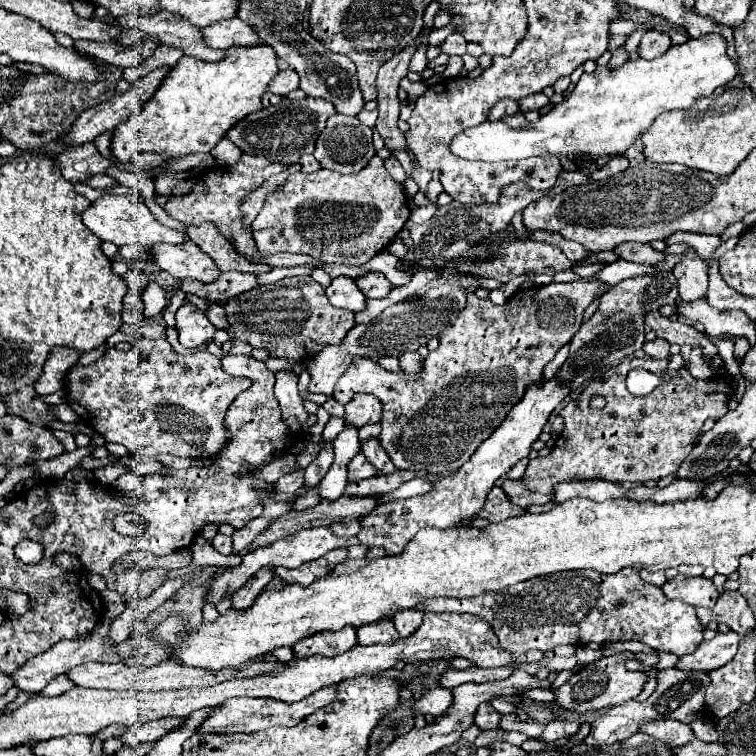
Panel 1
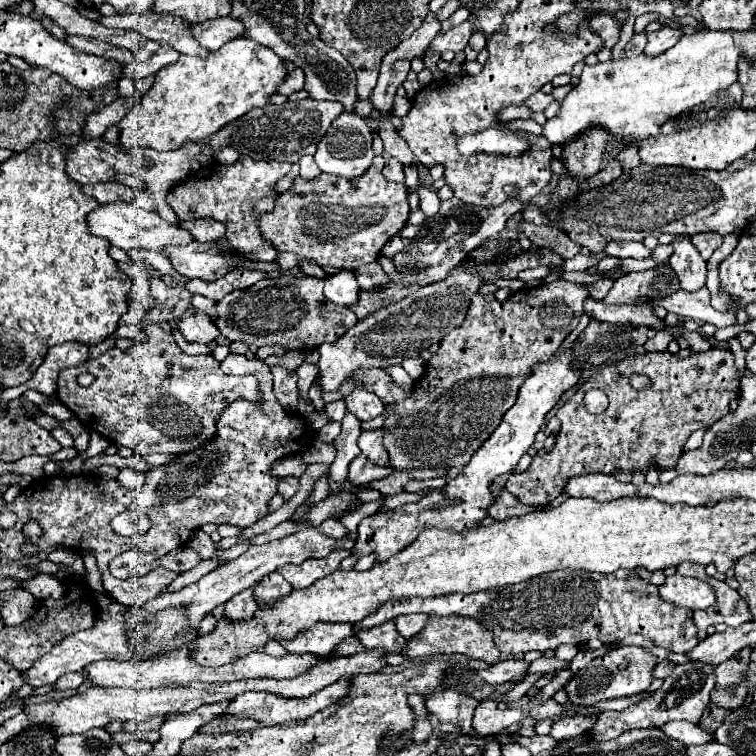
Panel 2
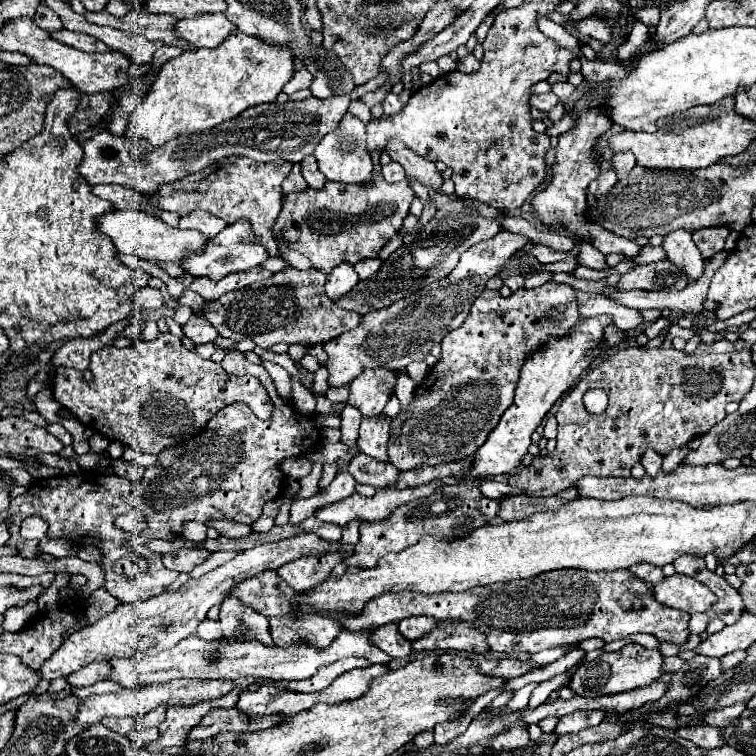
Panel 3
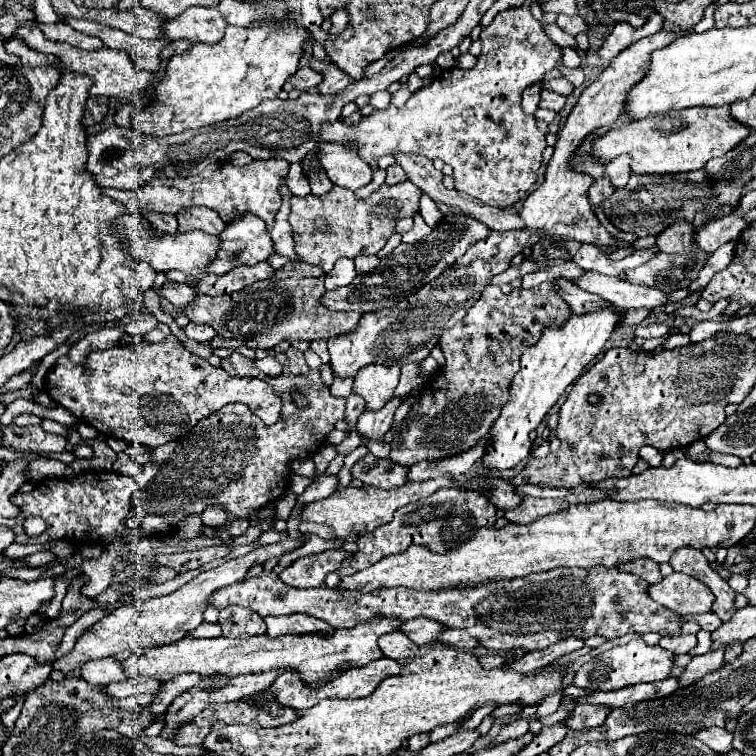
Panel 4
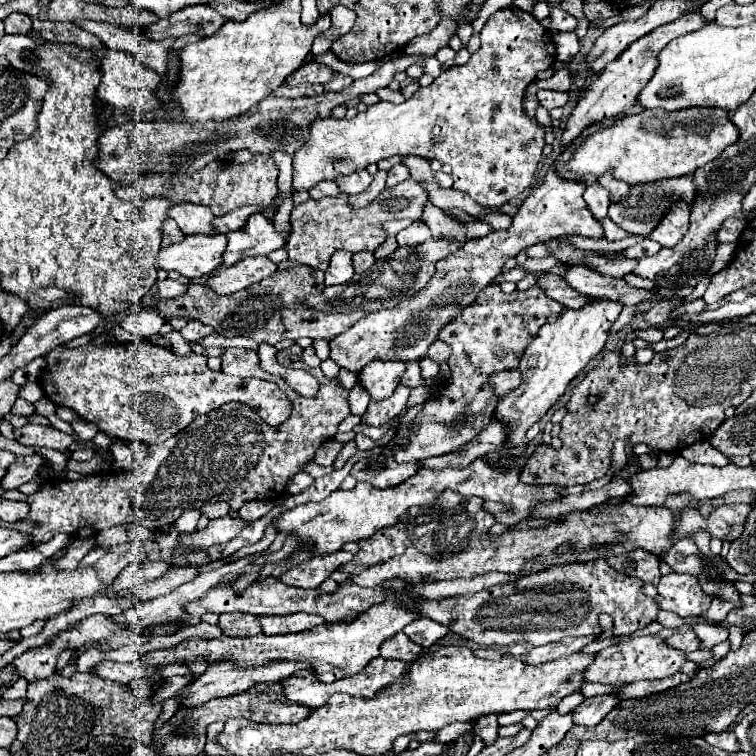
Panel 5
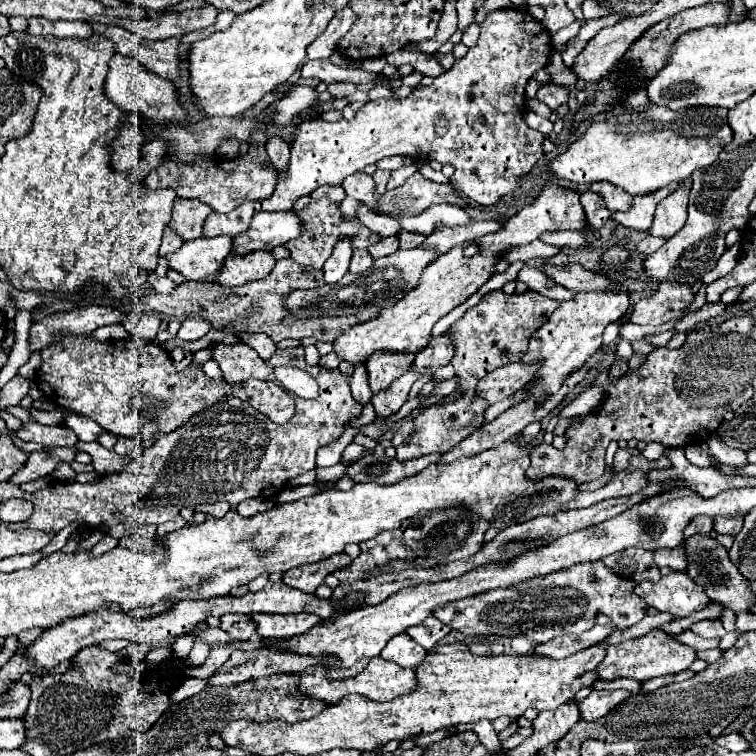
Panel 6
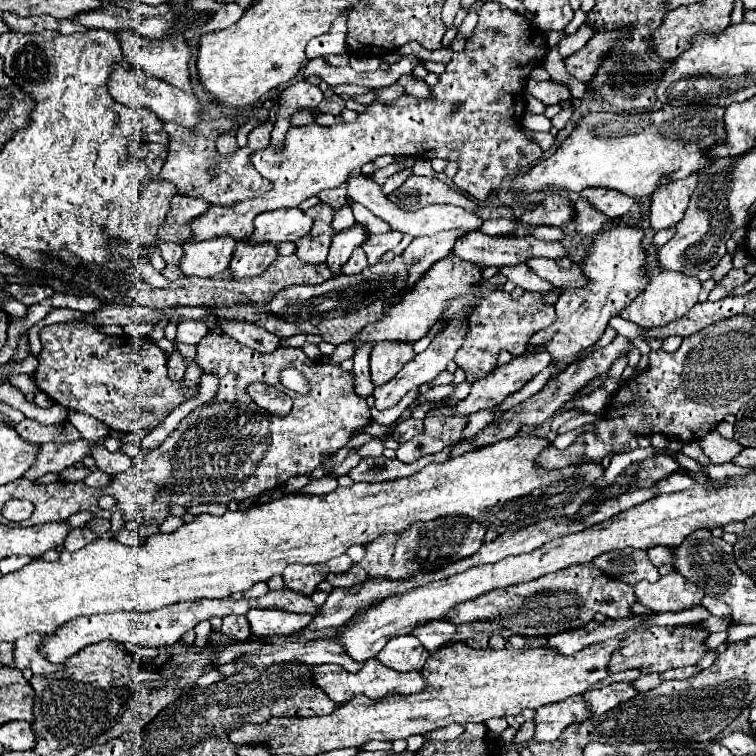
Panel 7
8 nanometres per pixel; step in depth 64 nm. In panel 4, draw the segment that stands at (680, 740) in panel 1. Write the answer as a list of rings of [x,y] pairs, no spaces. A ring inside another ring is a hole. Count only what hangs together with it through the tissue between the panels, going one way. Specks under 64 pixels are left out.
[[[710,726],[710,728],[704,728],[704,730],[698,730],[694,732],[692,736],[696,736],[696,740],[704,742],[708,748],[712,748],[714,752],[726,752],[732,744],[732,734],[726,730],[726,728],[720,728],[720,726]]]

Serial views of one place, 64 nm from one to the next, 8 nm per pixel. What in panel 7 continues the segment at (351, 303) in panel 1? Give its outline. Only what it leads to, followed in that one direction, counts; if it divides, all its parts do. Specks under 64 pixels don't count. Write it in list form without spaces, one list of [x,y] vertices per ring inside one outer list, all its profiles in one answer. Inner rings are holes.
[[[354,224],[342,232],[338,232],[332,238],[332,246],[330,246],[330,254],[328,254],[328,268],[332,272],[332,276],[340,276],[342,274],[342,266],[348,262],[350,254],[354,248],[358,248],[364,240],[366,240],[366,228],[360,224]]]

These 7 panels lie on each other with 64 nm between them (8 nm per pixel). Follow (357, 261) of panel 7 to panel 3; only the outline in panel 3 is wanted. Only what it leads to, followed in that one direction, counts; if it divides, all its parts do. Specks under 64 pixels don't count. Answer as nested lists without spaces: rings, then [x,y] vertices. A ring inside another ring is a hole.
[[[372,258],[372,260],[364,260],[364,262],[356,264],[354,270],[356,270],[356,274],[360,276],[360,280],[366,282],[366,280],[372,280],[372,278],[378,276],[380,266],[382,266],[382,260],[380,260],[380,258]]]

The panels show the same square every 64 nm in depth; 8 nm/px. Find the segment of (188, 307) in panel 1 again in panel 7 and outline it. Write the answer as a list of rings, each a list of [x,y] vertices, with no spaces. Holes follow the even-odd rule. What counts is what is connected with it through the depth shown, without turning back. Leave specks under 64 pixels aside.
[[[182,320],[178,324],[176,340],[186,344],[198,344],[206,334],[208,334],[208,324],[204,320]]]

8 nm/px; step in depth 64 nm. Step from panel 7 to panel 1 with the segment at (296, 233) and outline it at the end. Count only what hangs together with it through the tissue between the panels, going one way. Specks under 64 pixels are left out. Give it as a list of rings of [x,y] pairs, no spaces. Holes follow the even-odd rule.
[[[184,240],[180,244],[154,244],[148,254],[152,254],[152,262],[172,274],[174,278],[194,278],[198,282],[212,282],[220,276],[220,270],[192,240]]]

